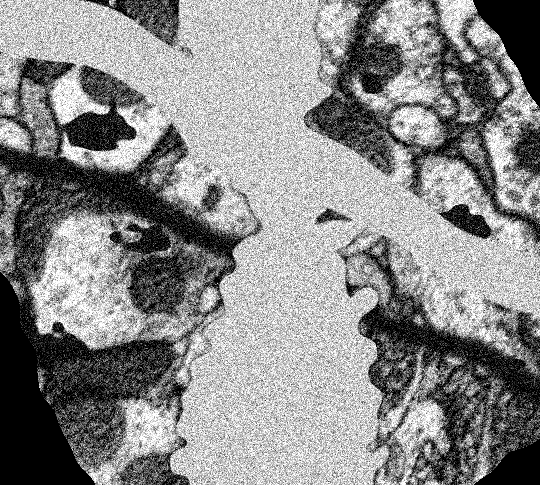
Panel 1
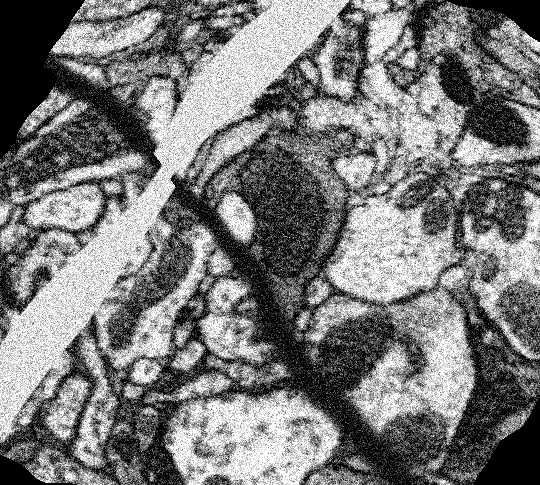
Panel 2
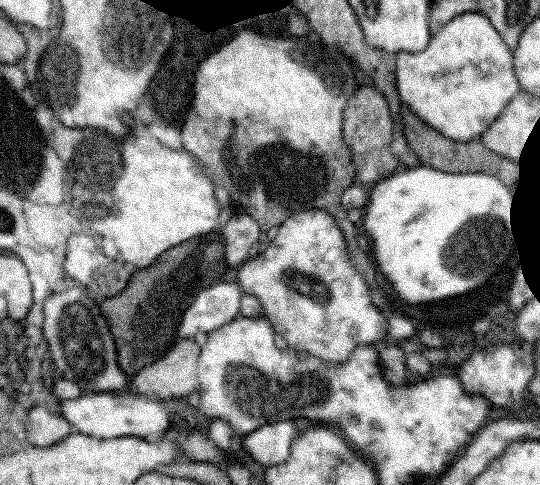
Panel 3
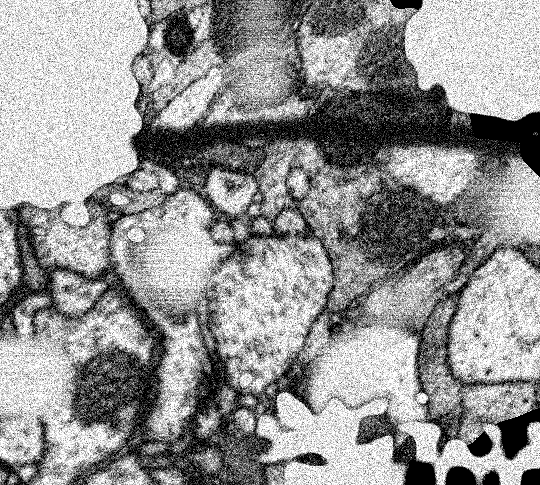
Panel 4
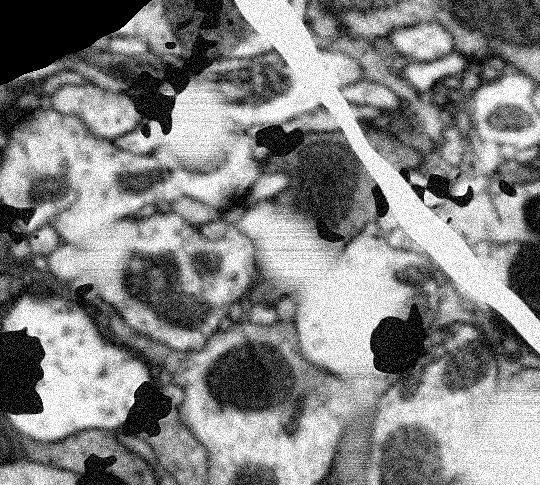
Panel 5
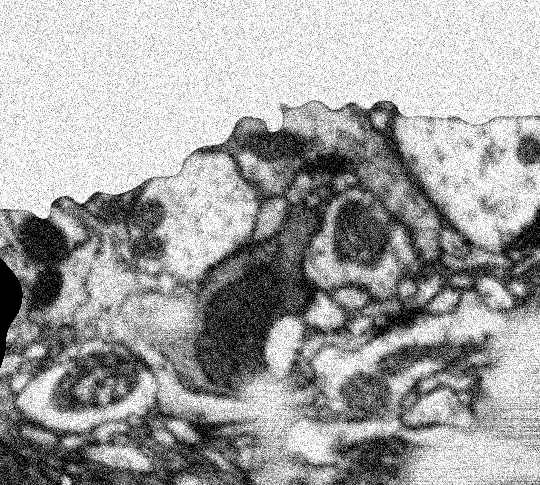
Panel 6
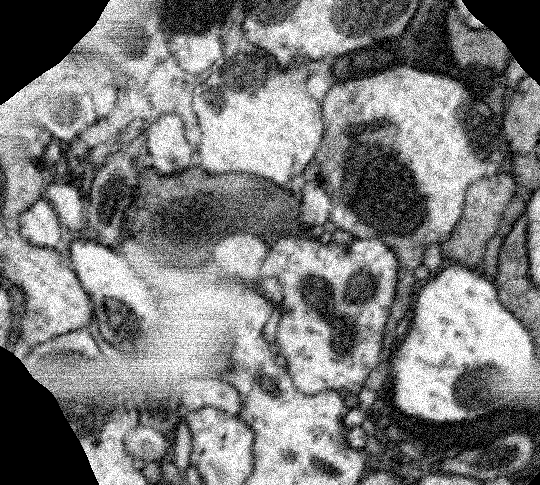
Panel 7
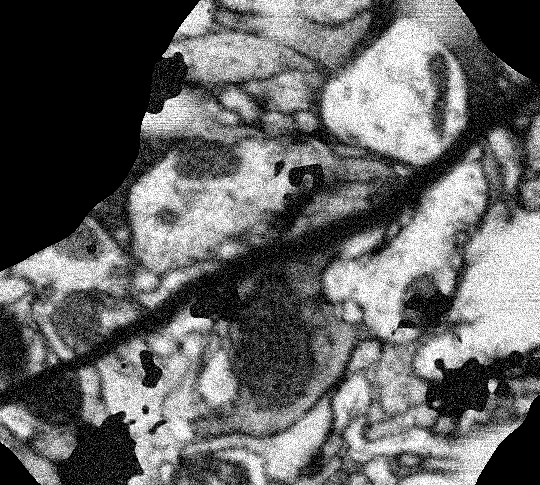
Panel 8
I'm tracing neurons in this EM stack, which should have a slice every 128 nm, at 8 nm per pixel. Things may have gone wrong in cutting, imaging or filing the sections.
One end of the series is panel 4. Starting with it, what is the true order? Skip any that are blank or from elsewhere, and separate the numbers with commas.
4, 1, 3, 7, 5, 2, 6, 8

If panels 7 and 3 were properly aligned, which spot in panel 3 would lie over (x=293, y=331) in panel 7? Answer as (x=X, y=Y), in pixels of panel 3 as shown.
(x=289, y=325)

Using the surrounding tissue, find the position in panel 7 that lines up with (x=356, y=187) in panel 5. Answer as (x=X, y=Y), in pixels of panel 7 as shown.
(x=173, y=191)

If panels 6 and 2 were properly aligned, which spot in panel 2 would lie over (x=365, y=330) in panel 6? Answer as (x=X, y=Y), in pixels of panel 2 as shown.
(x=219, y=260)

